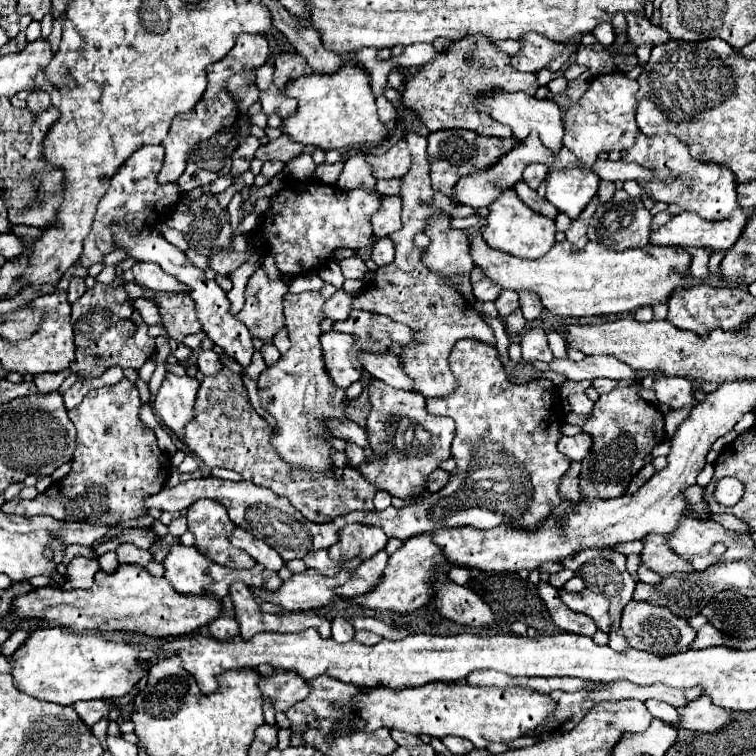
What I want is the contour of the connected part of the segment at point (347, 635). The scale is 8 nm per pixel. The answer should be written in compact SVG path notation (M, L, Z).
M341 617L333 619L333 637L331 637L333 641L347 643L353 639L353 633L355 633L355 629L345 619L341 619Z

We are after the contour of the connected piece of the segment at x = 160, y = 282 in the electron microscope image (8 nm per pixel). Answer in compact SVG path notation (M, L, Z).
M137 261L133 265L133 275L135 275L135 283L139 283L141 287L147 287L147 289L153 289L153 291L169 291L169 293L187 291L187 287L181 281L177 281L175 277L165 273L155 263Z

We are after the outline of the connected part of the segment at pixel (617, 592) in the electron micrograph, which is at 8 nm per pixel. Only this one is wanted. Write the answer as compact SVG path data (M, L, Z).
M603 547L603 549L583 549L567 559L561 561L567 569L571 569L577 577L581 577L585 581L585 587L595 591L595 593L603 593L605 597L609 597L611 601L611 633L609 633L609 647L615 651L627 651L631 645L623 633L623 629L619 627L621 621L621 611L625 609L625 605L631 601L633 591L635 591L635 579L629 575L629 571L625 569L625 557L621 553L617 553L613 547Z

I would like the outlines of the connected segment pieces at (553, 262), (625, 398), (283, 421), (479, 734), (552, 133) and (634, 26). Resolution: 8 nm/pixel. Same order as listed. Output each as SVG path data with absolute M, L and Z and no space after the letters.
M481 235L471 239L471 257L475 265L481 265L495 283L499 283L503 289L509 291L519 291L527 289L533 291L541 297L543 307L549 309L551 313L559 317L599 317L599 315L617 315L617 313L629 313L639 307L655 307L663 305L669 301L671 293L675 289L685 289L689 287L689 263L691 255L685 249L659 249L655 245L647 245L641 249L625 249L625 251L615 251L607 245L601 245L597 241L589 241L587 247L581 251L575 251L569 241L555 243L553 249L543 255L541 259L521 259L509 253L503 253L499 249L491 249Z
M623 385L605 393L597 399L591 417L583 423L581 431L591 435L591 451L581 461L581 475L579 475L579 493L581 503L593 499L615 499L625 495L631 479L637 471L645 465L645 457L651 449L663 443L665 437L665 419L663 413L649 405L639 395L639 385Z
M305 291L299 295L287 293L285 295L285 329L289 331L289 341L291 347L287 353L279 357L277 363L269 365L261 377L259 377L259 397L261 397L261 407L275 419L275 431L271 433L271 449L281 457L281 461L289 465L297 465L299 469L305 469L309 473L327 473L331 471L331 455L335 453L333 445L327 441L327 435L331 433L327 427L329 419L345 419L345 409L349 405L349 399L345 397L345 389L337 387L335 381L331 379L329 371L325 369L325 359L321 351L321 321L325 319L323 305L325 297L319 291Z
M431 683L415 689L369 689L355 697L359 715L367 721L367 731L379 727L401 729L407 733L425 733L431 737L457 735L469 739L475 749L485 749L491 741L515 741L527 735L553 715L555 701L529 687L471 687L459 683Z
M495 93L495 95L487 95L487 97L479 97L477 99L477 109L483 109L487 115L491 115L495 121L509 125L513 129L513 135L523 141L527 139L527 135L531 131L537 131L543 145L547 149L551 149L553 153L559 153L559 149L563 147L563 115L557 103L545 99L539 101L531 95L525 93Z
M627 17L627 25L629 25L627 39L635 47L645 45L645 43L663 45L669 41L669 35L661 27L651 25L651 21L647 17Z

